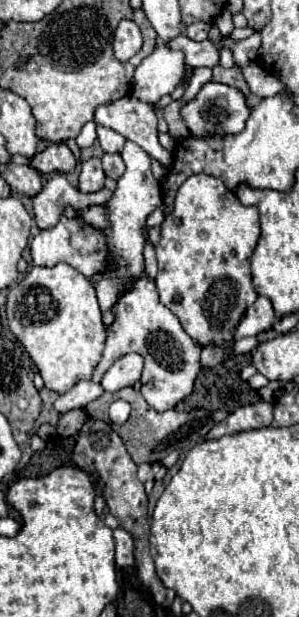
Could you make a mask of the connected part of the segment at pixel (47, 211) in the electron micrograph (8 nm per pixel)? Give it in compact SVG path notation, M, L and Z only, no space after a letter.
M54 175L44 183L42 191L32 199L34 201L34 219L38 229L50 229L62 217L66 205L72 205L75 210L94 205L103 205L110 200L112 192L106 188L94 193L84 194L72 187L64 175Z

